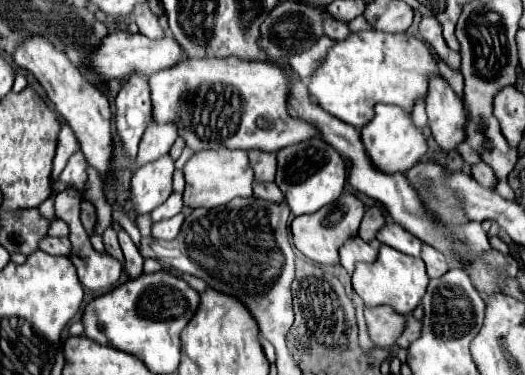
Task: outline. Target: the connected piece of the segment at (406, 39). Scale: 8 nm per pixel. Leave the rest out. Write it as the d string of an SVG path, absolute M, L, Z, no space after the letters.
M369 29L335 41L311 75L307 89L321 109L361 129L371 121L377 103L393 103L411 111L415 99L425 97L427 77L431 73L439 73L439 69L423 41L407 33L387 35Z

